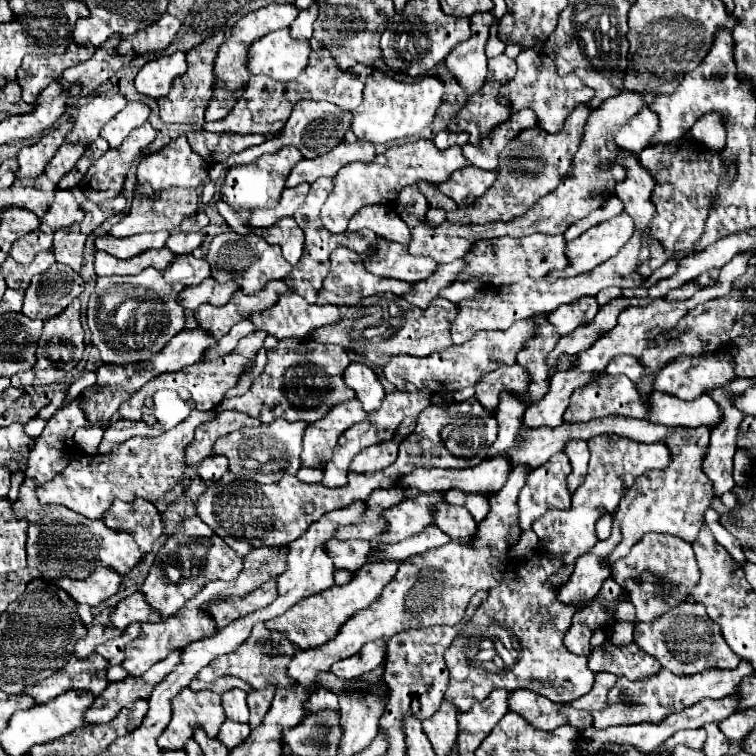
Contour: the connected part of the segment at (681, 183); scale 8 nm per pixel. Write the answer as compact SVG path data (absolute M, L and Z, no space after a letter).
M682 140L672 144L658 144L648 146L640 152L642 166L652 174L654 178L654 192L652 202L656 206L656 216L650 220L648 228L644 228L642 238L652 238L662 244L666 250L666 256L676 256L678 260L692 254L694 246L698 244L706 216L710 206L718 200L718 184L722 180L732 182L736 178L736 164L726 162L720 158L720 152L708 150L706 146L694 142L694 140Z

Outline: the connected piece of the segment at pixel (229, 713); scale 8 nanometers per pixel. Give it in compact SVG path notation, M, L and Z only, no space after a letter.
M238 688L224 692L222 694L222 708L224 708L226 718L234 718L238 722L248 722L250 710L246 704L246 692L242 692Z

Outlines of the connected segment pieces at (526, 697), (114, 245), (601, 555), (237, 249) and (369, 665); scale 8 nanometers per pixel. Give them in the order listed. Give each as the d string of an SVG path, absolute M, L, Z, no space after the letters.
M514 690L508 696L510 712L520 714L538 730L552 732L562 724L570 724L578 730L592 726L592 714L588 710L576 710L568 704L554 704L544 696L526 690Z
M150 232L150 234L138 234L130 238L114 238L114 236L100 236L96 238L96 250L102 250L110 256L118 256L122 260L130 256L138 256L138 252L150 250L150 248L162 248L168 238L168 232Z
M614 520L612 536L604 542L596 542L588 554L584 554L576 560L572 578L558 590L558 600L562 600L562 602L592 600L600 592L604 580L610 578L612 570L610 570L610 564L606 562L606 558L612 554L612 550L616 548L620 538L622 538L620 526Z
M224 232L212 238L208 246L208 264L210 264L210 276L218 282L234 280L242 292L258 292L262 290L270 280L282 280L290 270L290 262L284 260L278 246L268 244L264 238L256 234L236 234L236 232Z
M374 640L374 644L366 644L358 654L334 664L332 672L334 672L334 676L338 676L342 680L360 678L362 674L378 668L378 664L384 660L384 654L386 654L386 642Z

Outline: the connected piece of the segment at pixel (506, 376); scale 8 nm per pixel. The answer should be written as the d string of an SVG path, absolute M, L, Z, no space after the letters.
M520 364L500 366L494 372L488 372L486 376L482 376L482 380L474 386L476 390L474 398L482 404L484 410L494 414L500 404L500 394L504 390L508 390L526 406L530 406L532 398L528 394L528 386L530 386L530 374Z

